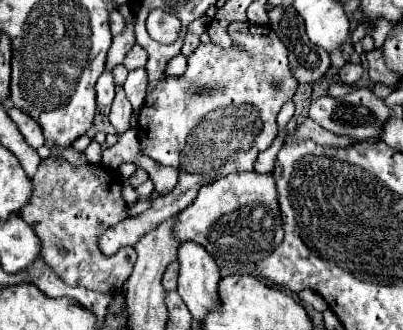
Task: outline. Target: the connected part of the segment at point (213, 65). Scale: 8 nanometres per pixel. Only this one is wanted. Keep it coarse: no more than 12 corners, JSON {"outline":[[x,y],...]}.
{"outline":[[233,23],[145,97],[145,155],[179,183],[109,227],[111,257],[199,189],[253,171],[297,79],[267,25]]}

